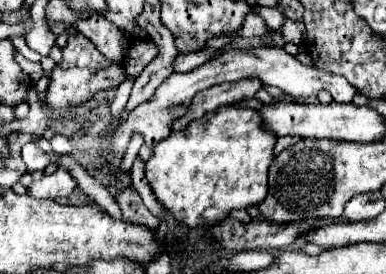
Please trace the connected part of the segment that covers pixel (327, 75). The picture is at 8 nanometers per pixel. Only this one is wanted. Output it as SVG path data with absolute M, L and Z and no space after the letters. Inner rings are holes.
M259 46L259 48L243 48L243 50L229 48L229 50L219 52L209 62L201 64L199 68L195 68L187 74L173 72L169 78L165 78L149 102L137 106L133 112L127 114L125 120L119 122L119 128L113 130L113 138L111 138L109 146L121 158L127 150L127 144L129 144L129 138L133 132L141 132L145 138L145 144L153 146L155 142L159 142L171 134L171 122L175 118L181 118L187 114L187 108L197 92L211 88L211 86L217 86L217 84L223 84L223 82L237 82L243 78L259 78L261 84L265 84L265 86L277 86L291 96L303 96L303 98L315 96L317 92L327 90L331 94L333 102L353 102L355 94L359 94L345 80L345 76L319 70L317 66L305 66L295 56L287 54L283 48L277 48L277 46L275 48Z

